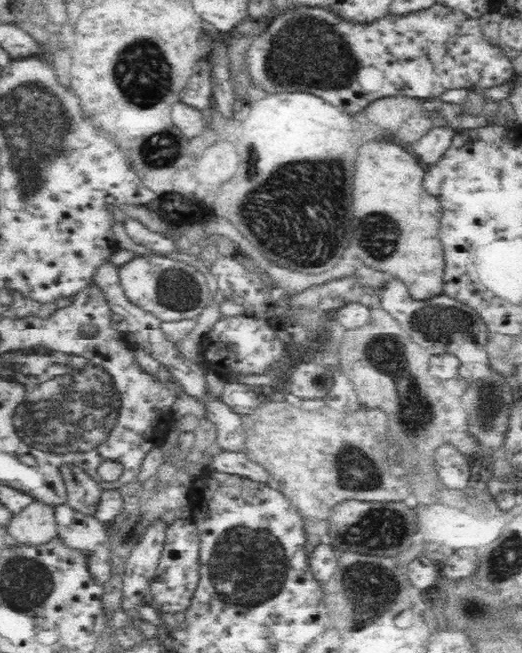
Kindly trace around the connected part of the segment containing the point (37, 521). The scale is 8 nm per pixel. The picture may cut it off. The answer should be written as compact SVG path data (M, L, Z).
M35 500L23 512L15 514L4 538L14 544L31 547L51 543L58 537L58 515L54 505Z

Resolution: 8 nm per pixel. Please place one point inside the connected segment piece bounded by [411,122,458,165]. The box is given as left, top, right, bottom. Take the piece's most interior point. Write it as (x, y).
(433, 145)

